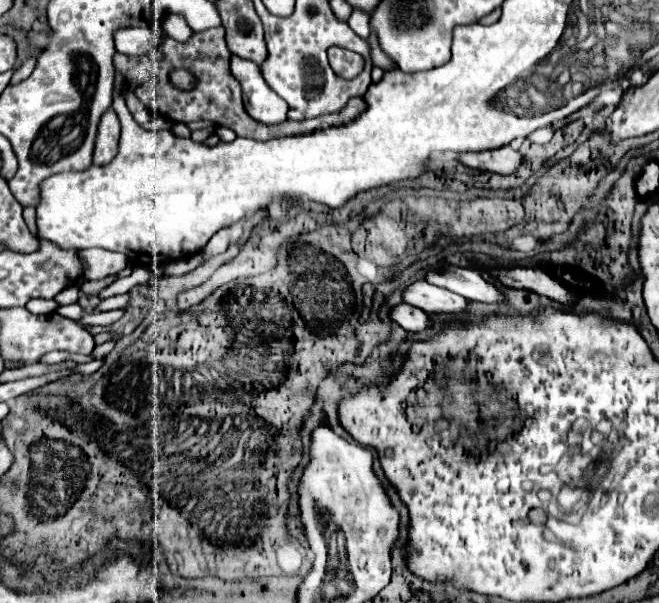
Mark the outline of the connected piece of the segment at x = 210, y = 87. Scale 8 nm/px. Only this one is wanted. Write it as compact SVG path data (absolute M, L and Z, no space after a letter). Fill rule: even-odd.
M224 27L208 29L202 33L194 33L188 43L178 43L174 39L164 39L162 43L156 45L156 49L148 55L142 57L128 57L128 55L114 55L114 65L120 69L120 73L126 77L130 83L130 89L158 115L170 119L172 123L192 123L192 121L212 121L218 127L228 127L232 129L238 137L248 137L248 139L276 139L276 137L288 137L288 135L298 135L302 131L314 131L322 123L328 125L344 125L350 123L354 117L358 117L366 103L364 99L352 99L344 111L336 115L324 115L308 121L286 121L282 125L266 127L258 121L254 121L242 103L240 95L240 83L230 71L230 51L224 41ZM176 69L186 69L196 77L196 87L190 91L176 89L170 81L170 73Z

